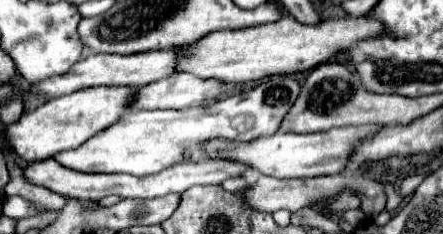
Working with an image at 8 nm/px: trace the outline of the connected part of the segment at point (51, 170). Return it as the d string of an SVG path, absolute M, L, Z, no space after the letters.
M41 160L41 162L33 162L25 168L25 178L45 186L57 194L63 194L67 198L77 198L77 200L101 200L105 196L121 196L121 198L157 198L157 196L165 196L171 192L183 194L187 188L195 186L195 184L221 184L227 178L235 178L235 176L243 176L245 170L249 170L251 166L243 164L243 162L231 162L231 160L199 160L199 162L183 162L177 166L171 166L155 176L147 176L147 178L139 178L139 176L131 176L131 174L85 174L85 172L75 172L75 170L67 170L65 166L59 166L59 162L55 160Z

